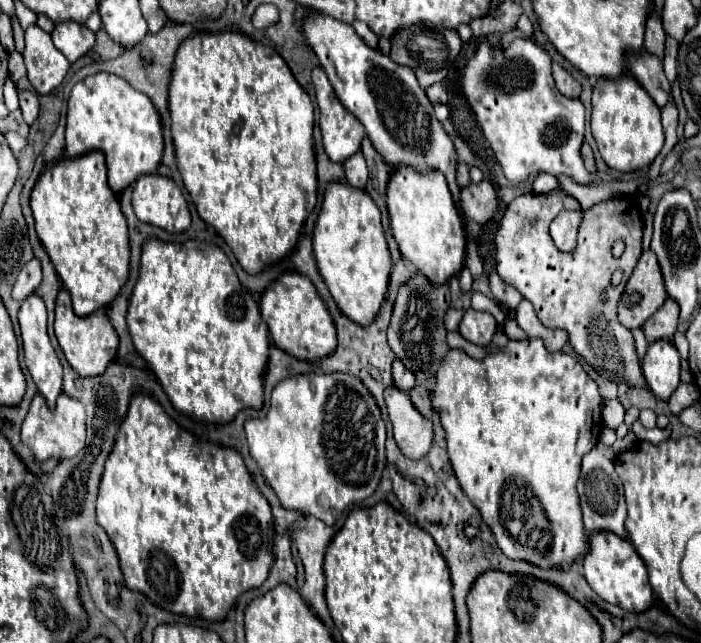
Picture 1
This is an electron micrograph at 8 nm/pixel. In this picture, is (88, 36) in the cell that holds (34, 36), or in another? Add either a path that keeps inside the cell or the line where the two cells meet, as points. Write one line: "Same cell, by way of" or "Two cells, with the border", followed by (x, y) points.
Two cells, with the border (50, 33), (57, 50), (60, 50), (65, 55), (65, 58), (72, 63)

